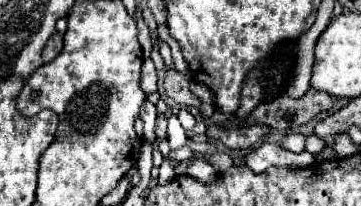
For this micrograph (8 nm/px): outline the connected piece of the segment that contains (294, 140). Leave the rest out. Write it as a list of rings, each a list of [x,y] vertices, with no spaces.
[[[290,134],[282,138],[282,148],[290,150],[290,152],[302,152],[304,150],[304,136],[302,134]]]

